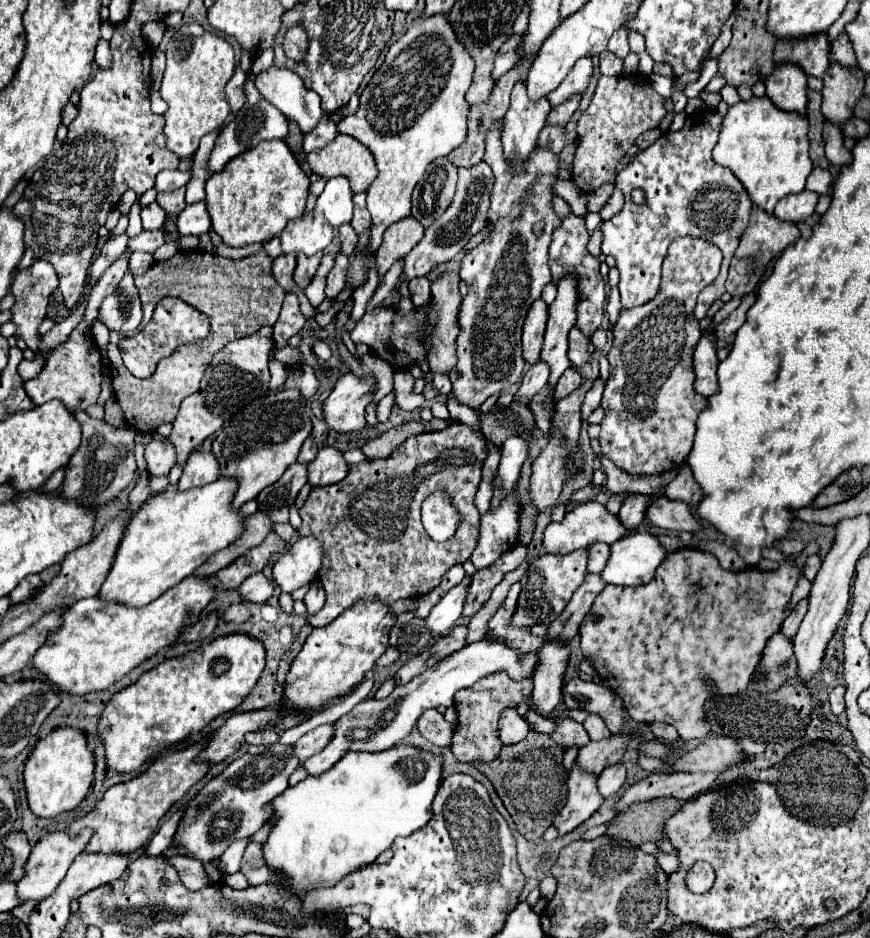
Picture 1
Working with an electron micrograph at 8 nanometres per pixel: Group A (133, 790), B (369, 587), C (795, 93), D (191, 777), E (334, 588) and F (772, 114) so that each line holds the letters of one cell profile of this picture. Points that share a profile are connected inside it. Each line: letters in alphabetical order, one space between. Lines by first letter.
A D
B E
C
F

